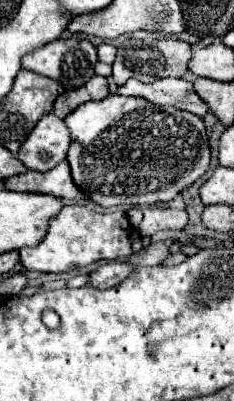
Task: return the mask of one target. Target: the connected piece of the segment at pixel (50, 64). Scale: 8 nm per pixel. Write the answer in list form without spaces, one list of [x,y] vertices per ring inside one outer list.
[[[56,39],[56,41],[50,41],[38,49],[34,49],[32,53],[24,55],[22,57],[22,67],[28,69],[28,71],[34,71],[38,75],[44,75],[44,77],[50,77],[50,79],[56,79],[66,91],[70,89],[78,89],[82,87],[88,79],[94,77],[94,65],[96,65],[98,57],[96,57],[96,47],[86,41],[86,39]]]

